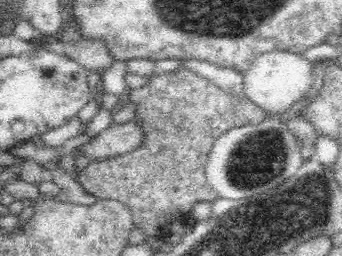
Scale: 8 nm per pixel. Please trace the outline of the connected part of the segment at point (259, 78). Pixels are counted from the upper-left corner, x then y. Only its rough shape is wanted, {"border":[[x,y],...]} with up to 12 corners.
{"border":[[300,54],[257,55],[249,99],[282,115],[309,95],[313,67]]}

